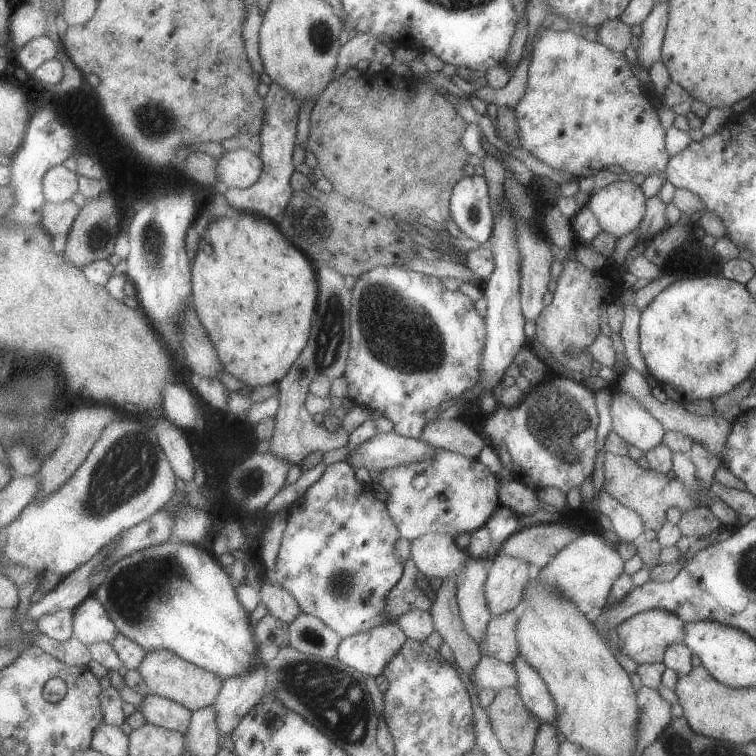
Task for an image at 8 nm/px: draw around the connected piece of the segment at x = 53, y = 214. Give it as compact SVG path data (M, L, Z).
M73 200L64 204L46 202L41 224L53 238L62 238L64 234L68 236L71 233L79 214L80 208L77 208L77 204Z

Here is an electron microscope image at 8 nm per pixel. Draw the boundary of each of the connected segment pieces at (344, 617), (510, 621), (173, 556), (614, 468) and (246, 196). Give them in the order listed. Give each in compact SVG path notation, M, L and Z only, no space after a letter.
M347 460L331 464L327 466L318 482L307 490L303 502L299 502L299 506L293 510L291 517L288 519L288 526L284 533L276 565L277 583L299 602L303 613L323 620L327 626L335 630L343 639L358 633L363 633L364 631L375 629L377 626L383 625L387 621L393 621L386 612L386 598L389 596L389 592L403 579L405 570L405 560L399 558L397 552L395 552L395 544L397 544L399 537L402 536L398 530L398 524L395 523L395 520L391 517L388 504L375 498L376 492L373 483L361 484L361 482L357 480L357 476L355 476L355 470L356 469Z
M518 610L492 618L487 628L486 640L479 643L483 656L497 658L503 663L513 663L518 654L515 639L517 618Z
M172 540L160 546L155 546L154 548L149 548L123 558L119 563L109 568L105 576L105 583L101 584L101 587L95 590L95 596L103 606L106 607L110 618L114 620L115 625L118 627L118 632L123 634L127 639L139 644L139 647L142 647L148 654L155 653L157 650L172 651L188 662L213 672L215 675L218 675L221 680L244 676L245 674L251 673L258 666L258 654L262 654L262 650L256 638L255 631L253 632L253 630L251 630L250 613L239 601L238 590L234 586L235 583L232 580L231 574L227 574L227 572L225 572L225 566L220 562L220 559L214 558L209 552L205 552L205 550L197 548L197 546L193 544Z
M606 453L603 456L603 473L605 480L602 490L618 504L634 511L641 518L644 528L655 533L666 522L665 515L670 508L686 512L700 504L697 499L688 495L688 491L678 479L669 479L650 469L643 470L627 456Z
M276 83L271 84L269 93L264 98L266 99L266 124L259 135L262 141L262 152L259 156L264 163L263 173L256 184L249 189L229 187L223 196L228 206L239 213L255 214L273 221L277 216L282 215L294 198L295 191L291 188L291 176L295 174L297 167L293 162L293 150L299 145L298 123L301 106L294 95L288 94Z

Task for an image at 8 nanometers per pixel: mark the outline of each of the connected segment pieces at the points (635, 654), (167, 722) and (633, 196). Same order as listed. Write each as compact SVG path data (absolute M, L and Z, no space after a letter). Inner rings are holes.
M648 609L623 620L617 626L616 637L621 652L635 661L638 666L642 663L661 663L664 658L664 651L668 647L683 643L684 627L685 623L672 613L667 613L662 609Z
M151 694L145 698L146 704L139 710L142 710L149 723L185 736L188 734L193 713L183 704Z
M616 181L591 193L585 207L595 216L602 232L619 238L641 223L645 202L639 185Z

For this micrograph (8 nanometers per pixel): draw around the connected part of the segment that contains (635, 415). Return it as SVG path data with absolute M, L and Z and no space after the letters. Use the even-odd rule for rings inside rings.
M615 392L610 405L612 432L643 454L662 442L664 429L646 409L625 394Z

